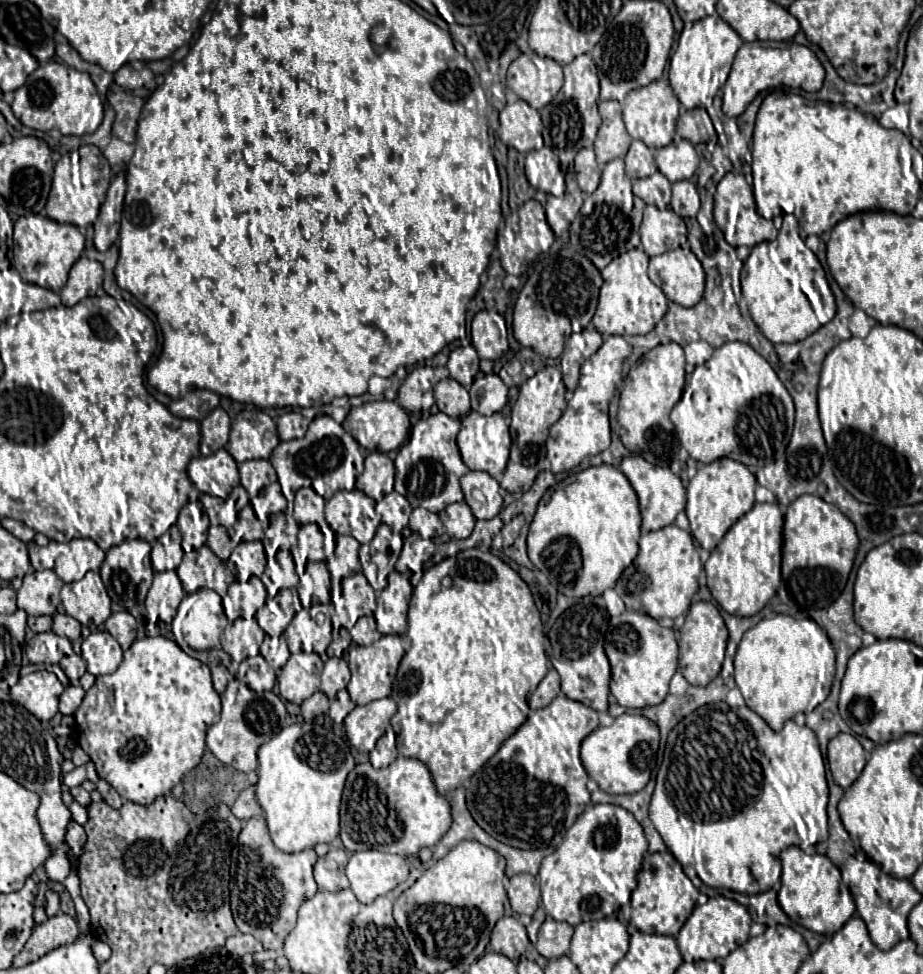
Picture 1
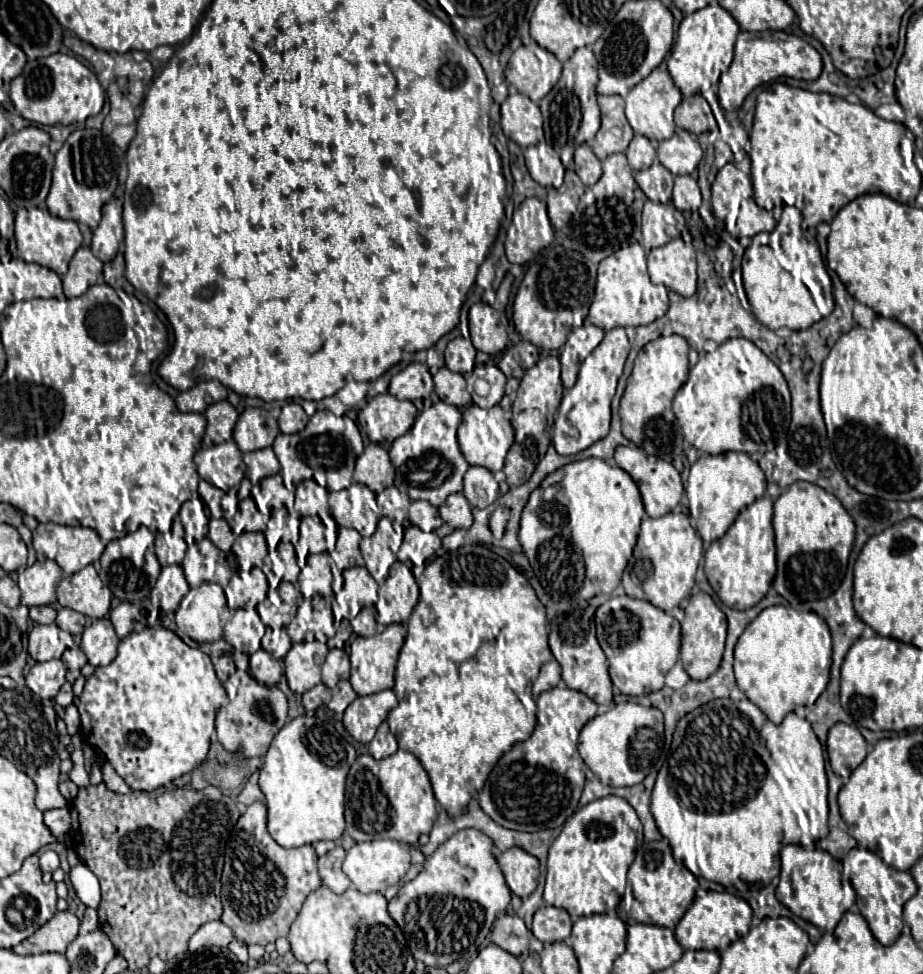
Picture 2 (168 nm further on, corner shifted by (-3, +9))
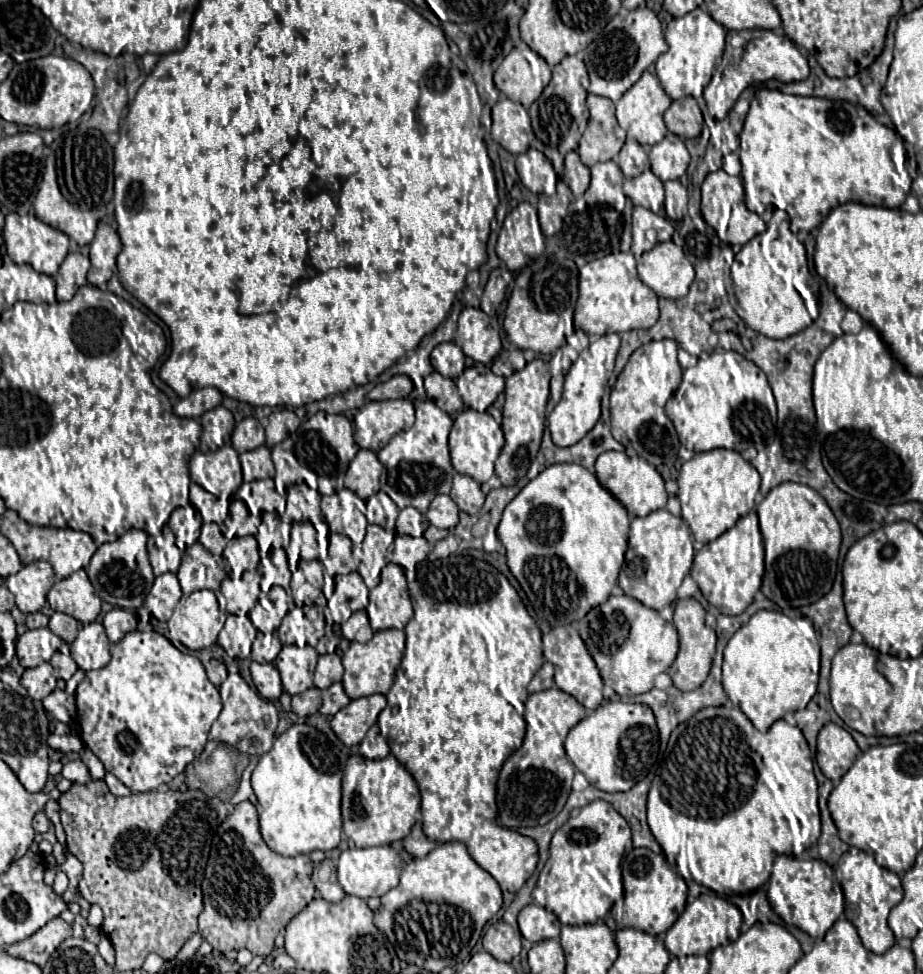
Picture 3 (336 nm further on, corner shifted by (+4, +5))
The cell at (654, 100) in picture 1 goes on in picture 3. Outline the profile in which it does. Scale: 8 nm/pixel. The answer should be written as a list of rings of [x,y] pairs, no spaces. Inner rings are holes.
[[[644,72],[640,80],[616,102],[616,120],[628,132],[626,140],[636,140],[642,146],[658,144],[666,136],[666,124],[662,120],[664,110],[670,106],[670,96],[660,86],[658,78],[650,72]]]

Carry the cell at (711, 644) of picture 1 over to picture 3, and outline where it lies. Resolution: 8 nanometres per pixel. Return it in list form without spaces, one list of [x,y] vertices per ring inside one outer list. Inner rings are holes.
[[[688,598],[688,600],[678,600],[674,608],[674,626],[680,636],[680,652],[674,660],[674,664],[668,668],[668,674],[672,678],[672,684],[678,690],[696,690],[708,676],[714,648],[716,648],[716,634],[712,628],[704,624],[704,608],[698,600]]]

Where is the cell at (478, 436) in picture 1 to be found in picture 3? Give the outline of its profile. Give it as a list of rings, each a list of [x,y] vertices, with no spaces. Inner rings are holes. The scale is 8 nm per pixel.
[[[462,410],[452,426],[450,432],[450,460],[452,468],[458,474],[474,478],[478,484],[488,482],[488,478],[494,474],[494,462],[504,446],[504,434],[500,424],[488,414],[488,412],[476,412],[476,410]]]

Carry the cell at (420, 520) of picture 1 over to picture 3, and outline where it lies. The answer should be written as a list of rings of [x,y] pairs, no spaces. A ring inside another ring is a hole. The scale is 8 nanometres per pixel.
[[[412,506],[400,510],[400,516],[396,520],[396,533],[398,535],[422,536],[424,530],[430,526],[424,514],[414,510]]]

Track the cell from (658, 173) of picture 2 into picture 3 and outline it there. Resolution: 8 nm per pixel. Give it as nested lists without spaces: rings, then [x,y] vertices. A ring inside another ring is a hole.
[[[644,170],[636,178],[624,180],[624,194],[634,202],[634,206],[660,212],[664,206],[664,184],[652,170]]]

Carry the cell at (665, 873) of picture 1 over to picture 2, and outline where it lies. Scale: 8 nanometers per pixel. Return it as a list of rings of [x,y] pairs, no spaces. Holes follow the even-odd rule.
[[[663,838],[661,842],[647,842],[637,850],[635,862],[631,864],[627,880],[633,888],[635,902],[641,906],[639,914],[631,914],[637,922],[643,924],[657,924],[665,928],[675,928],[677,922],[683,918],[687,908],[695,898],[695,890],[699,886],[697,878],[679,862],[673,860],[669,842]]]

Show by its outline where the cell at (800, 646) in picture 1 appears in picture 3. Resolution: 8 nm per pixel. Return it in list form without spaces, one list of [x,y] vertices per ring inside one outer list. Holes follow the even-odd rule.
[[[758,610],[726,644],[722,686],[730,700],[738,700],[740,710],[750,718],[758,732],[766,732],[786,712],[806,708],[810,698],[816,694],[820,668],[820,644],[814,626],[808,618],[788,618],[776,610]]]

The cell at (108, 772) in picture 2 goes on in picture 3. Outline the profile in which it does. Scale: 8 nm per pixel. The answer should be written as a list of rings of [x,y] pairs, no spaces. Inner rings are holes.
[[[108,772],[104,780],[106,780],[106,784],[108,784],[108,790],[110,790],[114,796],[128,796],[128,794],[130,794],[130,790],[128,790],[114,774]]]

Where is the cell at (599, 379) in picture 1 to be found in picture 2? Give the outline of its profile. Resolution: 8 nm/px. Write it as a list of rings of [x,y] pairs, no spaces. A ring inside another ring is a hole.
[[[613,328],[605,334],[603,342],[581,362],[577,384],[567,392],[561,400],[557,418],[555,418],[555,432],[553,432],[553,446],[561,456],[573,456],[595,442],[603,440],[609,434],[611,422],[611,402],[615,396],[617,380],[623,374],[623,364],[629,354],[629,340],[625,328]]]

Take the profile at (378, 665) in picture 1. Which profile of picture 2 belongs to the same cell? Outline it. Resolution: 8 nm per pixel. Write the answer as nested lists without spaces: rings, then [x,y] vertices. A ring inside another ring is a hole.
[[[389,624],[381,634],[373,638],[361,638],[357,636],[351,642],[351,686],[359,696],[369,696],[375,692],[381,692],[385,688],[393,688],[393,676],[395,676],[395,666],[397,666],[397,656],[399,650],[405,642],[407,630],[401,624]]]

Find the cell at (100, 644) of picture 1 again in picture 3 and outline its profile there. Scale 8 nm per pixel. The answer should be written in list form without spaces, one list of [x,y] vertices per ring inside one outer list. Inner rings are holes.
[[[100,622],[86,624],[70,644],[70,654],[80,670],[100,670],[110,662],[110,642]]]

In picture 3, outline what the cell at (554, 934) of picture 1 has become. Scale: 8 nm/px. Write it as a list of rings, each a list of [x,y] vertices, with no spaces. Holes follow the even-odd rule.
[[[528,904],[518,914],[518,928],[526,940],[540,942],[546,938],[556,940],[562,924],[550,910],[542,908],[538,904]]]

